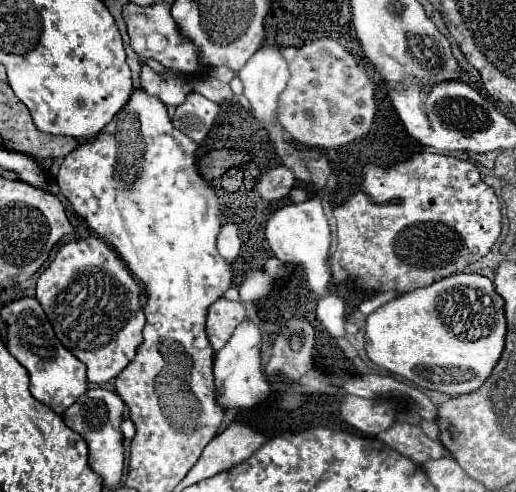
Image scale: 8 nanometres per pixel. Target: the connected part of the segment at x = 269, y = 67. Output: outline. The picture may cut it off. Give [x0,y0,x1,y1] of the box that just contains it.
[238,48,288,126]

